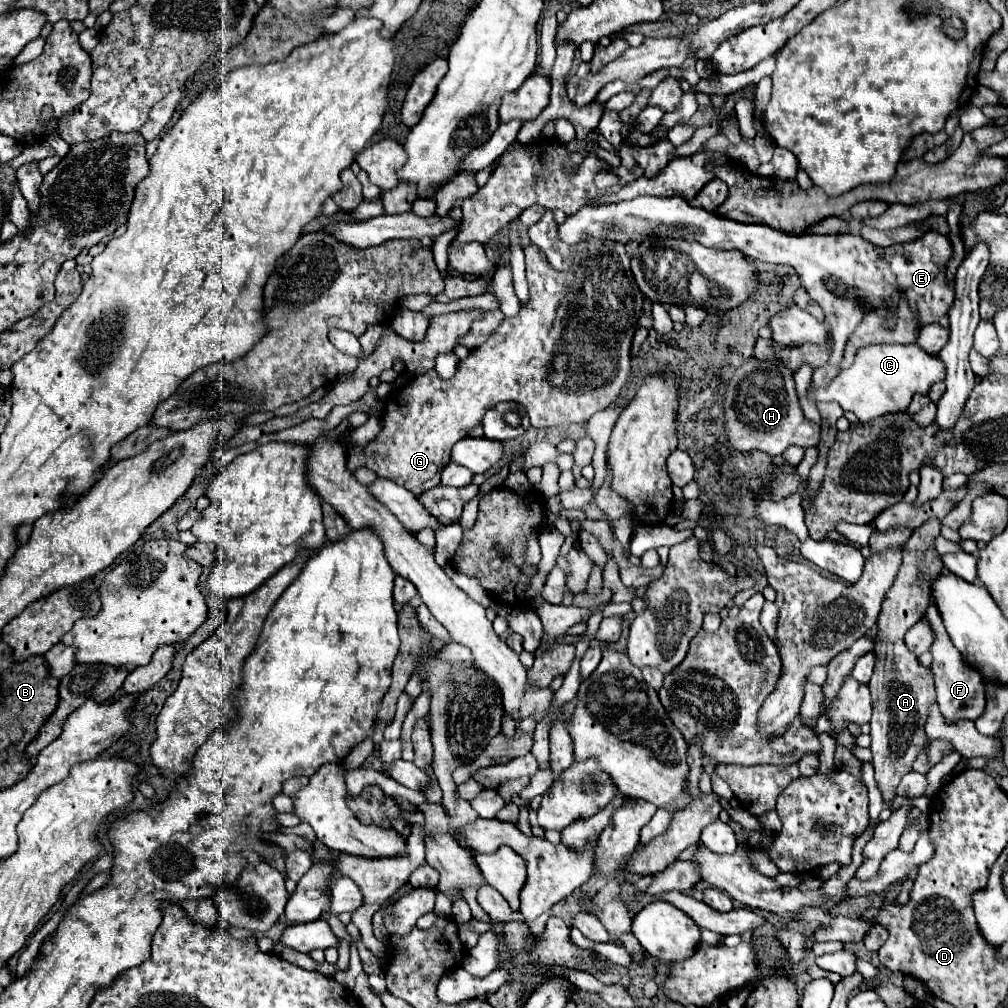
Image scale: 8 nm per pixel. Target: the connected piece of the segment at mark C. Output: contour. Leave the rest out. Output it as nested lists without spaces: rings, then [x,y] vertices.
[[[868,344],[868,346],[864,346],[864,348],[860,348],[856,352],[854,364],[850,368],[846,368],[846,370],[840,370],[840,374],[828,386],[816,388],[810,382],[808,400],[812,404],[838,402],[842,406],[842,410],[854,412],[860,422],[870,422],[870,420],[874,420],[874,418],[878,418],[882,414],[906,410],[914,392],[926,394],[930,390],[930,386],[934,382],[940,382],[940,380],[944,380],[944,364],[938,358],[932,358],[930,354],[920,350],[916,344]]]

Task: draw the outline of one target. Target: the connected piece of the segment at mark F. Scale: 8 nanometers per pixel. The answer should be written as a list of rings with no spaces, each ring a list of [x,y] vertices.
[[[930,600],[928,610],[924,614],[924,618],[928,620],[930,628],[934,630],[934,644],[930,646],[930,654],[932,654],[932,666],[930,670],[934,672],[934,682],[936,682],[936,700],[940,706],[940,712],[948,718],[948,720],[976,720],[984,714],[986,710],[986,688],[984,688],[984,680],[978,674],[976,668],[968,666],[962,658],[962,654],[954,648],[952,640],[948,638],[948,632],[944,628],[944,622],[940,618],[938,606],[934,600]]]

